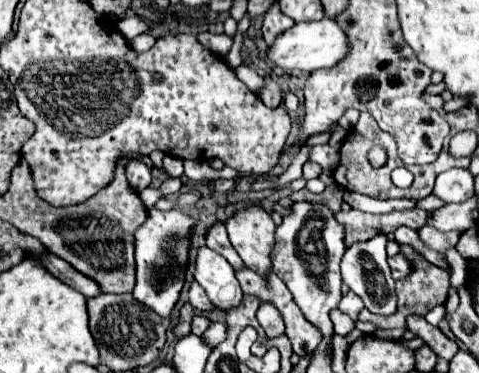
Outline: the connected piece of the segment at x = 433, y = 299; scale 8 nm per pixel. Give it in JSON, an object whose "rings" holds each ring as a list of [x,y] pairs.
{"rings":[[[402,246],[402,252],[414,260],[414,272],[404,278],[404,280],[398,280],[396,282],[396,296],[398,296],[398,308],[394,312],[394,316],[374,316],[372,312],[366,312],[362,310],[359,314],[359,320],[362,322],[370,322],[378,328],[404,328],[404,320],[406,316],[410,314],[420,314],[424,316],[430,308],[446,302],[446,296],[448,296],[448,290],[450,290],[450,272],[438,268],[438,266],[430,266],[426,264],[424,260],[418,260],[414,256],[414,252],[410,250],[410,246]]]}

